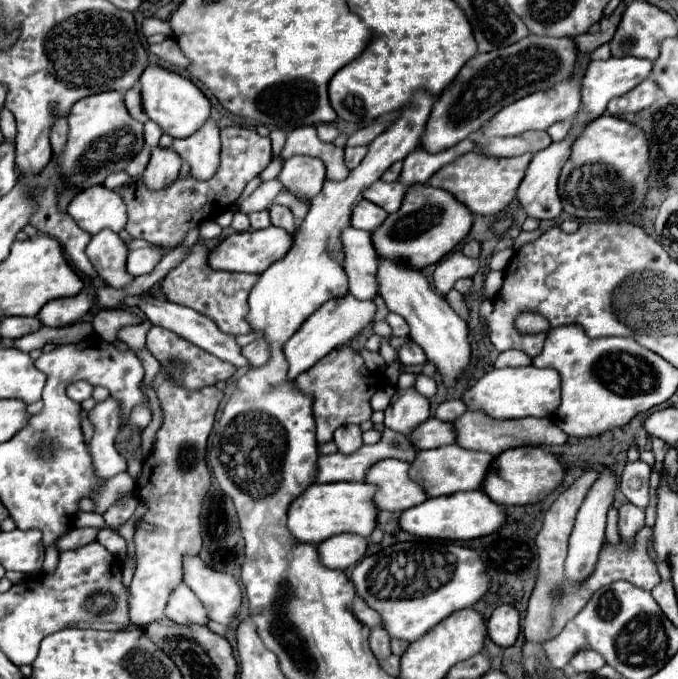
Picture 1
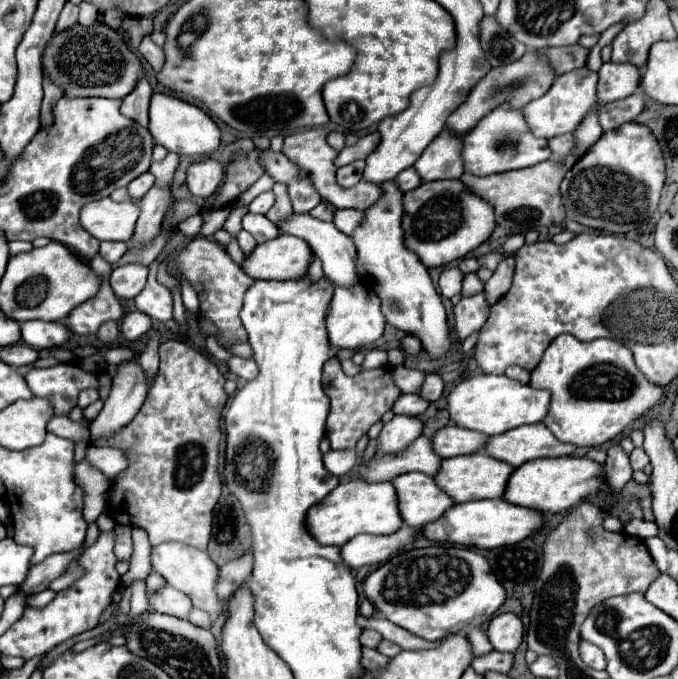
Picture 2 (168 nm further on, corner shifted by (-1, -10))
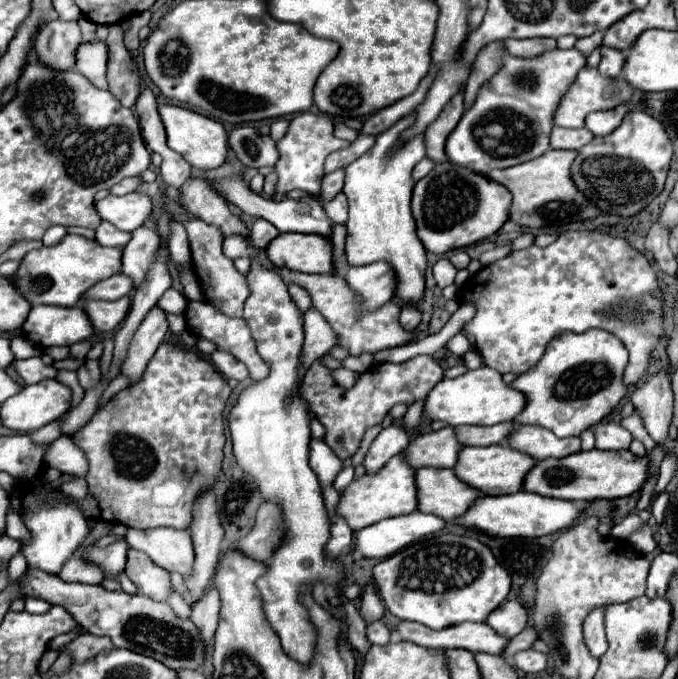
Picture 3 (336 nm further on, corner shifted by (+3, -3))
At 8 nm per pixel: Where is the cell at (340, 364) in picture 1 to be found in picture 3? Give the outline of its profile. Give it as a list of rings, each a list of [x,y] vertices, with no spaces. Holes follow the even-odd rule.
[[[415,356],[403,364],[391,364],[385,362],[381,364],[381,372],[377,368],[371,368],[367,372],[361,374],[359,382],[345,390],[339,384],[333,382],[329,368],[325,368],[319,360],[313,362],[313,366],[309,368],[303,384],[301,384],[301,398],[305,398],[309,410],[317,416],[317,420],[325,426],[325,444],[341,458],[347,460],[351,458],[357,450],[359,444],[363,440],[363,434],[367,428],[377,426],[383,422],[383,418],[387,416],[387,412],[395,406],[395,404],[405,404],[411,406],[417,400],[423,400],[429,390],[433,388],[433,384],[437,384],[439,380],[443,380],[443,366],[431,358],[431,356]]]

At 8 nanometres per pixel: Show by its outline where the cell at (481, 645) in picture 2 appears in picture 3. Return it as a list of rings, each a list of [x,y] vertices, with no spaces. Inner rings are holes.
[[[401,622],[397,626],[401,640],[413,642],[423,648],[463,648],[469,652],[487,652],[487,654],[503,654],[505,644],[509,644],[507,636],[501,636],[489,628],[489,624],[481,622],[463,622],[457,626],[449,626],[443,630],[431,630],[417,622]]]

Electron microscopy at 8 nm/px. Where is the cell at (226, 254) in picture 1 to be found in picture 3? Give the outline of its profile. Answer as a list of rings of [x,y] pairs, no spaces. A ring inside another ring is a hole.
[[[279,234],[265,252],[275,266],[297,272],[331,274],[335,266],[333,242],[319,234]]]

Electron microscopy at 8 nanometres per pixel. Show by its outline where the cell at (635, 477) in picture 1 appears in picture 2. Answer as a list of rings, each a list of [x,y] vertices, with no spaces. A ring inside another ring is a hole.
[[[641,447],[633,449],[633,453],[631,453],[629,457],[631,457],[631,467],[633,467],[633,469],[643,469],[643,467],[649,463],[649,457],[645,455],[645,451],[643,451]]]

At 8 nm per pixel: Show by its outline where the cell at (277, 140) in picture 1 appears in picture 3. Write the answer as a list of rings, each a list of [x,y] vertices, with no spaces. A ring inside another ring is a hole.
[[[285,118],[275,120],[275,122],[271,124],[271,138],[273,138],[273,140],[281,140],[281,138],[285,136],[287,128],[289,128],[289,120],[285,120]]]

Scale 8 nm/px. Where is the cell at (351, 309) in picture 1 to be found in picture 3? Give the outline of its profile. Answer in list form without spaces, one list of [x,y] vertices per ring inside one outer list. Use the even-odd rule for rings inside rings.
[[[385,260],[363,266],[351,266],[345,274],[345,280],[363,298],[365,310],[375,310],[389,302],[395,296],[397,288],[395,270]]]

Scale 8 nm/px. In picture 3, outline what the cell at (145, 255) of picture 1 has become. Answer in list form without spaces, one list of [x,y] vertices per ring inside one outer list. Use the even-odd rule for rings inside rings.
[[[115,274],[107,280],[101,280],[101,284],[95,284],[93,288],[89,288],[89,292],[83,296],[87,300],[117,300],[125,294],[129,294],[133,290],[131,280],[125,274]]]

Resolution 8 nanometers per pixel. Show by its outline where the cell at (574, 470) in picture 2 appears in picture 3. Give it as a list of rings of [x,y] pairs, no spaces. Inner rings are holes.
[[[631,450],[621,452],[577,452],[565,458],[547,458],[537,462],[537,466],[527,474],[523,490],[535,492],[541,496],[551,498],[565,498],[565,500],[613,500],[613,498],[627,498],[643,488],[649,480],[649,458],[635,456]]]

